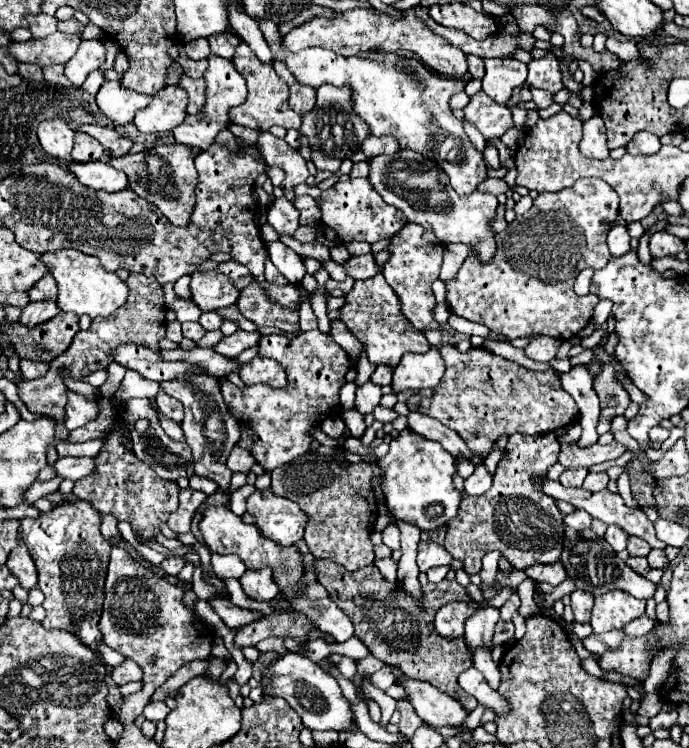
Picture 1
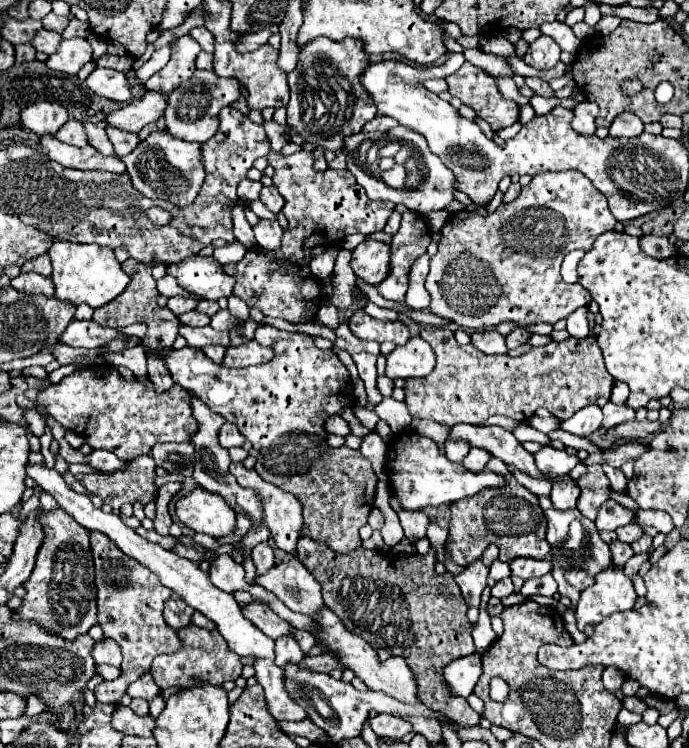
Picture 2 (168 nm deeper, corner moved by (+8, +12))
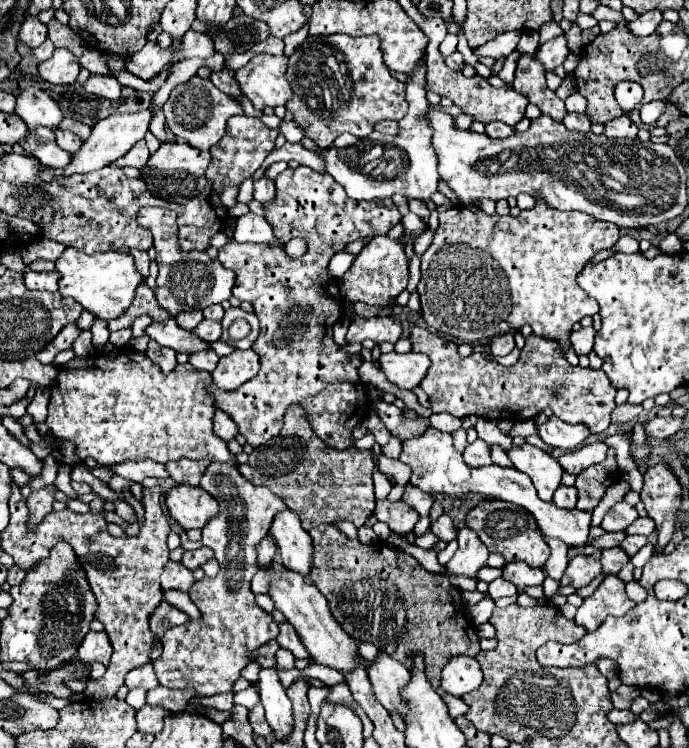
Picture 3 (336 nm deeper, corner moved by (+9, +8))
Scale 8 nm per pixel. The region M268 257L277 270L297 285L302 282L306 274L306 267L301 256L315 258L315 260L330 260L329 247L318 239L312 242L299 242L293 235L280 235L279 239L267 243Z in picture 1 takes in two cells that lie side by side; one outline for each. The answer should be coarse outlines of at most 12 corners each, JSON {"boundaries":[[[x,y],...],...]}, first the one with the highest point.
{"boundaries":[[[293,235],[279,239],[300,257],[330,260],[329,247],[318,239],[299,242]],[[280,239],[268,242],[270,261],[291,284],[307,271],[300,255]]]}

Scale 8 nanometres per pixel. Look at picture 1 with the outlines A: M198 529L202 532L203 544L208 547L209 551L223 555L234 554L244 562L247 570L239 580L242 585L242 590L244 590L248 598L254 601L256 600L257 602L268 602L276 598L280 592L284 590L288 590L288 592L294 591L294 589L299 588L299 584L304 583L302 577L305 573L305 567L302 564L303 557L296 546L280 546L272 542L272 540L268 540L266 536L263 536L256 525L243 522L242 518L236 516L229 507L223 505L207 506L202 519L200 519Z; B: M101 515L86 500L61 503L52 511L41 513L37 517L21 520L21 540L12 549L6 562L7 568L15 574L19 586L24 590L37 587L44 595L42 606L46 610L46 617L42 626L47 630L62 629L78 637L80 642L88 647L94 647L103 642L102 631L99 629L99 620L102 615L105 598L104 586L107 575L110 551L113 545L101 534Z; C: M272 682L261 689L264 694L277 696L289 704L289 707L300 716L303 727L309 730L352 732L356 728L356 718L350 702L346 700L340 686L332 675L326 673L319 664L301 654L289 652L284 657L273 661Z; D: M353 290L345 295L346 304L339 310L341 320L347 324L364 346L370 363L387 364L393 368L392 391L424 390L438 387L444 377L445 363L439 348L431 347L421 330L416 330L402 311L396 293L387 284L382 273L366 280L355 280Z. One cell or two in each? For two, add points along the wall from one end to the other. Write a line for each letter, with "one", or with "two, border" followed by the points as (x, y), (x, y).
A: two, border (247, 569), (269, 567), (272, 570), (273, 580), (281, 591)
B: two, border (21, 539), (37, 571), (36, 586)
C: one
D: two, border (430, 346), (422, 352), (407, 352), (394, 368)

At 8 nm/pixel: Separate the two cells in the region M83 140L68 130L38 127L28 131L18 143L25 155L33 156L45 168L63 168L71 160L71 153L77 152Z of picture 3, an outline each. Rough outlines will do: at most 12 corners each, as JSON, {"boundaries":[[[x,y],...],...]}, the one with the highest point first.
{"boundaries":[[[38,127],[18,142],[45,168],[63,168],[71,154],[54,129]],[[54,129],[57,144],[68,154],[84,142],[68,130]]]}

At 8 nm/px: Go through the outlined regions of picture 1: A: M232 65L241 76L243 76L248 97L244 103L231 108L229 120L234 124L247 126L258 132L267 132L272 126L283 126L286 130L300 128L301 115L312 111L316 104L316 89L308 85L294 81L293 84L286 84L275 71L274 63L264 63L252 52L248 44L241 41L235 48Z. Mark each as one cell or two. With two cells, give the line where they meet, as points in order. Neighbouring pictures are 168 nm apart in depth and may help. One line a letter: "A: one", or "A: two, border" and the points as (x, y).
A: two, border (289, 85), (289, 106), (301, 114)

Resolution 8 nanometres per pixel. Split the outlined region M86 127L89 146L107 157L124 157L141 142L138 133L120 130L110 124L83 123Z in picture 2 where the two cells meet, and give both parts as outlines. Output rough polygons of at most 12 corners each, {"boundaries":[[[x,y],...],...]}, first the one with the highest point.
{"boundaries":[[[83,123],[89,146],[100,154],[116,157],[103,125]],[[103,125],[116,157],[124,157],[141,142],[138,133]]]}

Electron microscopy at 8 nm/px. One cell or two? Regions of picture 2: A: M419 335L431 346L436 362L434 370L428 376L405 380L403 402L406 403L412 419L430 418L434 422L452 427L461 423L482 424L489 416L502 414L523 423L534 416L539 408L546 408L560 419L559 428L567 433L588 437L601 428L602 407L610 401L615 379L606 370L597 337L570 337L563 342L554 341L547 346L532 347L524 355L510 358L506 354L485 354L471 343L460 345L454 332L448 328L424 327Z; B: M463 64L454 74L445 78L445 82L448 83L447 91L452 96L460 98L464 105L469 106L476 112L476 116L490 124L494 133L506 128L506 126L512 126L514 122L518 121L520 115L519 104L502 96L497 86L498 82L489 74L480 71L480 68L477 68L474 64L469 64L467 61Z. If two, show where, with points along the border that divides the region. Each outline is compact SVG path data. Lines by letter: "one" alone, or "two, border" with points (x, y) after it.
A: two, border (601, 407), (595, 403), (586, 405), (578, 409), (570, 417), (560, 421)
B: one

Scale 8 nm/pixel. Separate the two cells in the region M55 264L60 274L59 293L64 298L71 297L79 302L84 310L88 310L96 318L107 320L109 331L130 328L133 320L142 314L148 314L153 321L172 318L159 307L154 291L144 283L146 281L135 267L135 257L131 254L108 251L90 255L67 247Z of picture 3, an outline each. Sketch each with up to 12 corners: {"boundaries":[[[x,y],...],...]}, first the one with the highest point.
{"boundaries":[[[67,247],[59,293],[113,320],[146,282],[135,257]],[[140,284],[131,307],[108,321],[109,331],[130,328],[148,314],[153,321],[172,318],[159,307],[154,291]]]}

